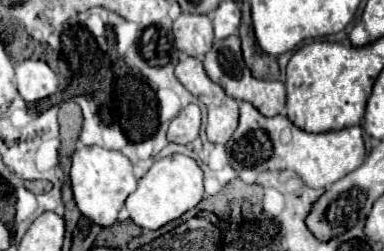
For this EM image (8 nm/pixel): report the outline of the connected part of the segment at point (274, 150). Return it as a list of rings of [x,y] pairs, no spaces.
[[[240,103],[240,125],[228,141],[226,153],[230,165],[236,171],[246,167],[256,171],[290,169],[312,189],[326,189],[338,179],[346,177],[362,165],[366,155],[360,127],[348,127],[340,131],[314,135],[292,125],[288,117],[264,117],[250,103]]]

